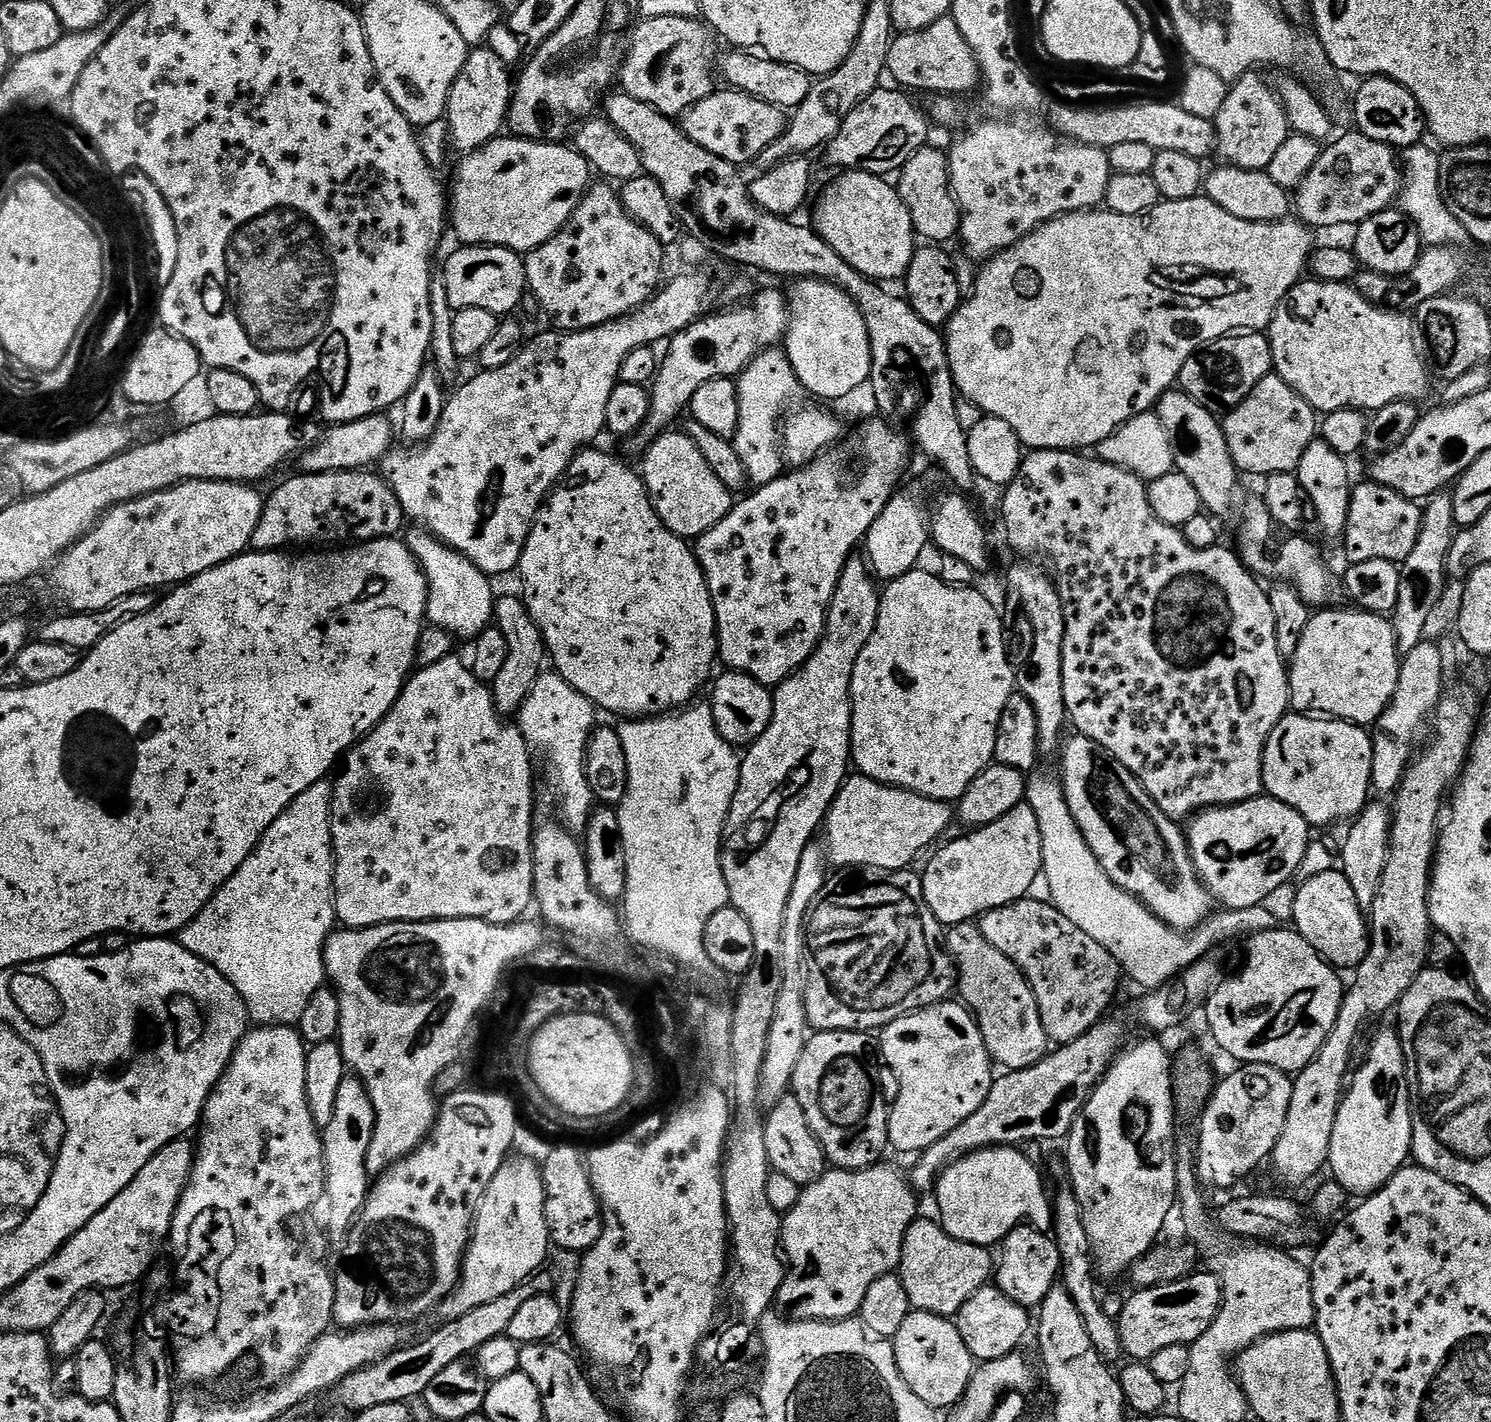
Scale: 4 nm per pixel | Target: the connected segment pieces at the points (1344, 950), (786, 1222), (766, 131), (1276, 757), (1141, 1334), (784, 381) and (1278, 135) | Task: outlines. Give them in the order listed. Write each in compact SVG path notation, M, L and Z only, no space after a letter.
M1326 870L1314 878L1303 881L1292 904L1292 920L1295 931L1300 933L1318 955L1337 970L1355 970L1366 958L1370 943L1370 924L1365 909L1361 908L1354 889L1346 882L1343 871Z
M887 1162L873 1164L870 1168L837 1168L825 1171L821 1180L814 1181L801 1191L798 1206L790 1210L782 1220L782 1252L786 1257L786 1271L782 1290L776 1295L776 1304L785 1317L793 1320L851 1320L859 1313L862 1302L866 1298L866 1290L870 1290L870 1282L878 1282L878 1278L893 1275L899 1269L902 1258L902 1242L906 1238L906 1230L918 1219L916 1212L917 1193L914 1191L909 1177L904 1176Z
M735 90L713 91L712 95L694 105L682 117L684 133L702 150L726 158L726 162L737 166L751 165L770 145L775 143L786 127L786 112L775 108L770 102L754 98L745 92Z
M1289 714L1283 716L1278 722L1278 726L1274 726L1274 730L1270 734L1270 738L1266 742L1266 750L1264 751L1264 792L1273 796L1278 802L1286 802L1286 806L1290 806L1294 810L1298 810L1298 814L1302 814L1302 818L1306 818L1306 822L1313 828L1324 828L1327 824L1340 824L1351 821L1360 815L1364 810L1364 805L1369 803L1370 789L1372 788L1372 737L1367 727L1359 724L1349 724L1346 720L1333 720L1331 718L1317 718L1312 714Z
M1197 1270L1185 1280L1142 1288L1133 1293L1125 1299L1122 1318L1118 1321L1124 1356L1132 1362L1147 1362L1165 1346L1190 1346L1202 1338L1202 1334L1210 1330L1222 1298L1219 1276L1208 1270Z
M775 347L756 355L748 367L740 373L736 380L736 389L740 414L738 430L732 445L738 458L742 458L742 466L746 470L749 481L756 486L769 484L778 479L786 468L782 451L784 407L802 392L798 378L788 361L787 351Z
M1255 71L1247 72L1241 79L1235 81L1229 87L1226 94L1225 102L1222 108L1218 110L1214 123L1216 126L1216 152L1221 156L1223 163L1229 168L1241 168L1251 172L1262 172L1268 169L1270 162L1274 159L1274 154L1278 154L1282 142L1286 142L1290 135L1288 119L1284 103L1280 101L1279 95L1263 80L1262 77L1256 76Z

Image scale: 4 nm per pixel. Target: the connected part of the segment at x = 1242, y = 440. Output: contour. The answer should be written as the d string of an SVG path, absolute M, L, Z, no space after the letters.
M1275 374L1262 378L1251 394L1225 416L1228 417L1223 417L1222 423L1226 446L1230 446L1230 458L1234 458L1237 469L1245 477L1295 473L1306 447L1318 434L1316 410Z

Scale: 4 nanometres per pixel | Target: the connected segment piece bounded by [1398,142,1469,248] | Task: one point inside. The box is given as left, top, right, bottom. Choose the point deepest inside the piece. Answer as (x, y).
(1420, 198)

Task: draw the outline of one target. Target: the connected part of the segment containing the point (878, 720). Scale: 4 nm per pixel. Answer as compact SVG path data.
M913 570L902 574L896 580L887 581L886 587L883 589L880 598L880 613L878 614L878 626L874 626L874 634L870 634L870 642L866 642L866 646L862 650L862 654L858 654L858 662L854 666L854 678L852 679L852 758L851 763L858 767L859 775L869 776L871 780L876 780L880 784L891 784L897 788L906 788L910 792L917 792L920 796L925 796L931 800L943 800L945 802L959 801L961 796L966 794L966 790L974 782L974 778L978 778L978 774L982 774L993 763L995 754L996 739L999 736L1000 719L1003 711L1006 709L1007 700L1017 691L1016 686L1016 670L1010 659L1010 648L1006 643L1006 624L1002 619L1002 612L999 607L995 608L986 597L980 592L975 592L975 587L955 588L946 582L942 582L938 578L934 578L934 574L926 574L919 570Z

